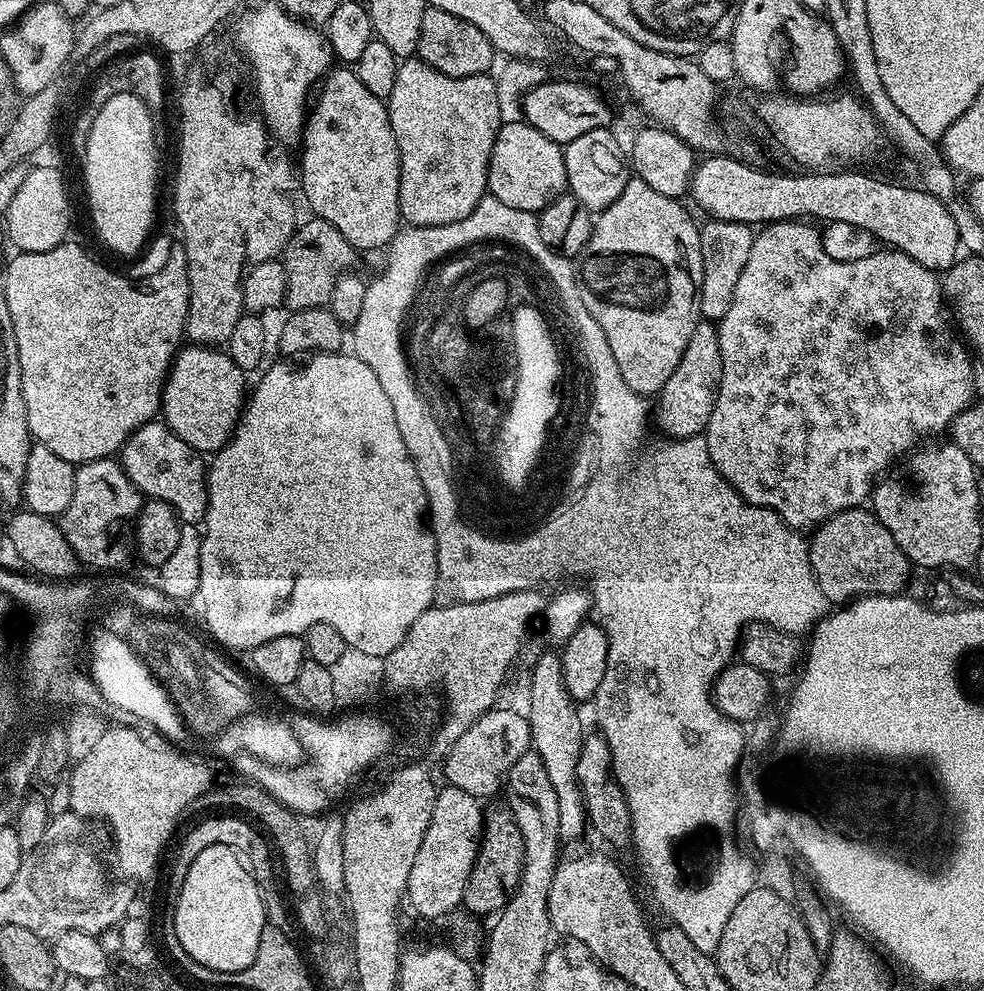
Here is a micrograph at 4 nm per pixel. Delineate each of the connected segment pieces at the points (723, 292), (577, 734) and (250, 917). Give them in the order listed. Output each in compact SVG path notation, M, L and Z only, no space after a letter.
M705 219L705 224L699 225L700 249L702 250L702 286L700 287L700 314L705 320L718 322L730 310L730 302L734 302L734 290L738 286L738 278L742 278L742 269L750 258L750 246L754 232L749 225L729 220Z
M552 652L542 653L532 668L532 677L528 680L526 715L532 735L531 751L536 752L538 758L542 758L542 766L546 766L546 774L550 774L550 786L554 786L554 794L558 794L558 834L561 841L568 842L578 839L584 828L589 827L580 783L576 777L578 754L584 745L586 729L580 725L580 716L576 713L577 705L564 685L559 655Z
M206 846L194 862L187 865L183 873L184 881L181 890L174 901L174 921L176 934L182 950L194 958L202 966L215 972L241 972L254 962L258 954L258 946L262 938L262 930L266 927L264 920L264 900L260 897L262 888L254 878L243 869L234 849L226 846Z

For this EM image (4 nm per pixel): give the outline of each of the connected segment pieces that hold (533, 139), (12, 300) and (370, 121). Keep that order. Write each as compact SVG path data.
M517 118L513 124L501 123L496 132L494 150L490 154L488 163L488 192L498 198L498 202L506 202L506 206L514 206L514 210L526 210L539 214L550 202L554 202L559 196L565 195L568 186L566 178L566 162L564 150L559 144L555 144L542 130L534 130L523 119Z
M65 242L54 246L54 250L41 252L15 253L16 257L8 264L4 272L4 288L2 294L6 298L6 306L10 310L10 322L14 326L14 338L18 346L18 362L20 363L20 381L22 382L22 398L26 402L26 418L28 428L32 431L33 441L58 454L58 458L66 458L73 466L79 466L91 460L106 460L115 457L125 442L135 434L143 424L157 419L164 398L164 379L168 369L176 359L178 349L186 336L188 322L188 263L183 247L176 249L164 260L164 265L157 272L149 274L145 280L132 281L128 276L119 276L111 272L104 264L99 264L80 244Z
M333 67L324 77L314 99L311 101L310 111L304 121L303 144L304 149L300 152L300 168L298 164L298 184L299 187L300 184L304 187L304 196L308 199L309 206L312 207L311 215L317 220L330 222L330 226L334 226L334 230L338 230L338 234L342 234L342 238L346 238L346 242L350 242L353 248L357 250L363 250L363 248L387 249L402 227L400 219L400 151L394 142L394 130L390 126L387 103L374 98L374 94L370 94L370 90L366 90L366 86L362 86L362 82L358 82L356 73L351 67Z

